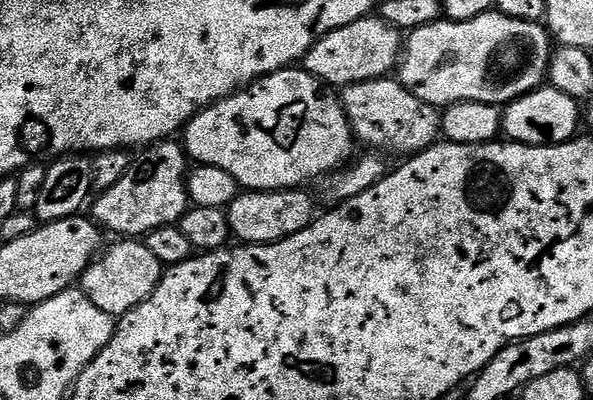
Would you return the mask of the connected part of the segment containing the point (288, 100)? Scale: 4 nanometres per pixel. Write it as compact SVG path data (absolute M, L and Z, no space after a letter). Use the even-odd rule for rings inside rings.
M303 67L268 73L222 101L214 101L196 113L183 130L183 148L197 165L223 167L245 191L296 189L304 186L304 181L324 178L337 172L354 156L353 145L353 128L349 126L340 96L332 88L323 87L320 79L312 77Z

